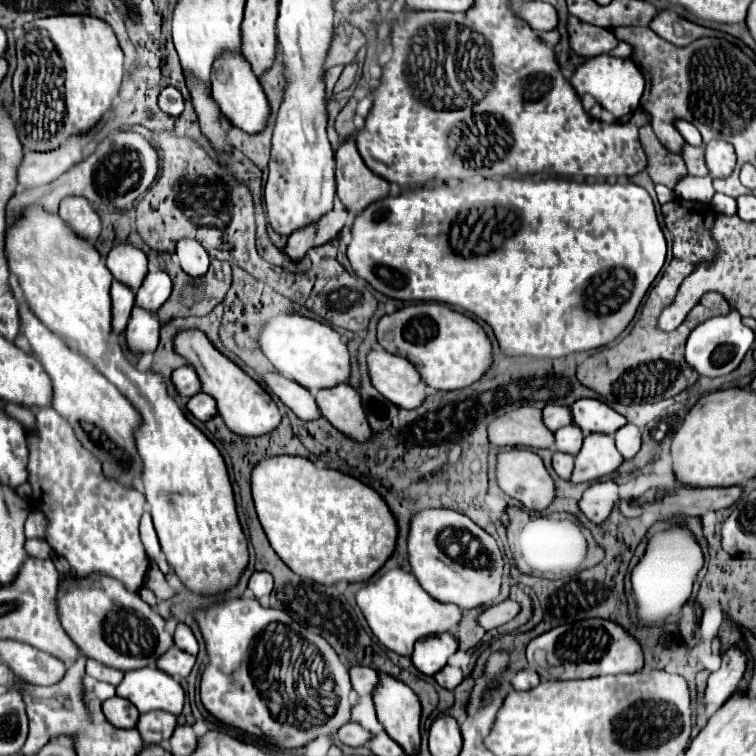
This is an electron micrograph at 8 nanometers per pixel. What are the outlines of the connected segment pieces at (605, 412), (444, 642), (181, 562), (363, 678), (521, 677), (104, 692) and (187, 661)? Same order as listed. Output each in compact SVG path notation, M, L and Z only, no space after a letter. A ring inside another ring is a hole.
M580 399L572 405L574 423L584 433L616 433L628 421L598 399Z
M450 633L430 635L426 639L420 639L414 647L412 661L418 671L424 675L436 675L448 661L452 653L456 653L458 641Z
M42 205L24 207L20 219L16 219L16 227L8 227L6 231L6 259L10 271L16 275L16 281L24 293L24 299L30 311L54 333L70 337L78 343L78 351L88 357L94 367L108 377L122 393L132 401L132 405L142 415L142 427L136 431L136 447L144 461L144 495L150 505L150 515L154 519L154 527L160 539L160 547L178 575L178 579L198 595L218 595L232 589L242 573L248 567L248 541L238 521L236 503L232 497L232 485L228 479L226 463L214 443L194 427L186 415L180 411L176 401L166 393L164 381L160 375L150 371L138 371L130 365L122 353L122 349L112 343L112 305L110 305L110 285L112 273L104 265L104 259L94 249L92 243L72 235L68 227L64 227L64 219L58 213L46 211Z
M356 665L356 667L350 667L350 679L352 679L352 687L360 697L370 697L372 691L376 689L378 673L372 667Z
M532 669L518 671L516 677L512 679L512 685L516 691L528 691L528 689L536 687L538 683L540 683L540 675L536 675L536 671L532 671Z
M100 681L92 683L92 693L94 693L100 701L106 701L108 697L114 697L114 695L116 695L112 685L108 685L108 683L100 683Z
M170 647L170 651L158 659L158 669L166 671L176 683L179 683L181 678L188 677L188 673L194 667L194 661L196 657L180 651L178 647Z

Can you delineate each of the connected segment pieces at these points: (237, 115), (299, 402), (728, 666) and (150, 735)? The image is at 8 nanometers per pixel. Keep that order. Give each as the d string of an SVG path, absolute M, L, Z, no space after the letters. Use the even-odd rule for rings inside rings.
M242 53L220 55L220 59L216 59L216 67L212 67L212 97L218 103L220 111L232 121L232 125L248 133L258 133L264 129L268 121L270 107L260 81L256 79L256 75L252 75L250 69L252 67L248 67L248 61L244 59Z
M276 373L264 375L264 381L272 389L272 393L286 407L290 407L296 413L296 417L300 417L304 421L312 421L312 419L322 417L320 409L316 407L316 399L312 397L312 393L306 387L302 387L294 381L288 381L284 375L276 375Z
M732 645L722 655L722 667L710 675L704 703L710 711L724 705L724 699L732 695L732 691L738 689L738 683L746 671L746 655L740 647Z
M164 711L144 713L144 715L140 715L140 719L136 723L136 729L140 731L146 745L168 741L174 733L174 727L176 727L176 717L172 713L164 713Z

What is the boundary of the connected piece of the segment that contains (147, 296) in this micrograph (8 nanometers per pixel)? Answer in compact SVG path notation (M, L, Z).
M150 271L136 293L136 305L146 311L158 311L160 305L170 297L172 281L166 271Z

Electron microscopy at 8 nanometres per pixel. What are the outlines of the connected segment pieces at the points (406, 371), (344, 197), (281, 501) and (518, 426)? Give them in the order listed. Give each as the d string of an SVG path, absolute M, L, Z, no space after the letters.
M382 347L370 351L368 373L372 385L398 407L416 409L428 397L428 387L416 367L408 359L396 357Z
M354 137L340 145L336 151L336 195L342 205L352 213L364 211L368 203L384 199L390 193L390 183L368 171L356 149Z
M280 455L254 467L252 497L278 557L296 575L320 585L368 581L394 553L398 527L388 503L352 475L320 469L306 457Z
M518 407L498 419L488 427L488 437L492 445L508 447L532 447L532 449L552 449L554 433L544 427L542 411L536 407Z

